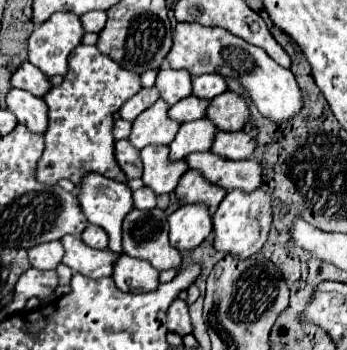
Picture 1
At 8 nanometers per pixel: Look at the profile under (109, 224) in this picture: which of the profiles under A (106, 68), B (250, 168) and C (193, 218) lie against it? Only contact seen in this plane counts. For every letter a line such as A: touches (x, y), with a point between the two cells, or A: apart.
A: touches (101, 174)
B: apart
C: apart

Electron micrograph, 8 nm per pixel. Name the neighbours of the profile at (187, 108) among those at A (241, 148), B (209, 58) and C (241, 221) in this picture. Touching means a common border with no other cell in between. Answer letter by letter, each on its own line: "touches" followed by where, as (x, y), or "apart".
A: apart
B: apart
C: apart

